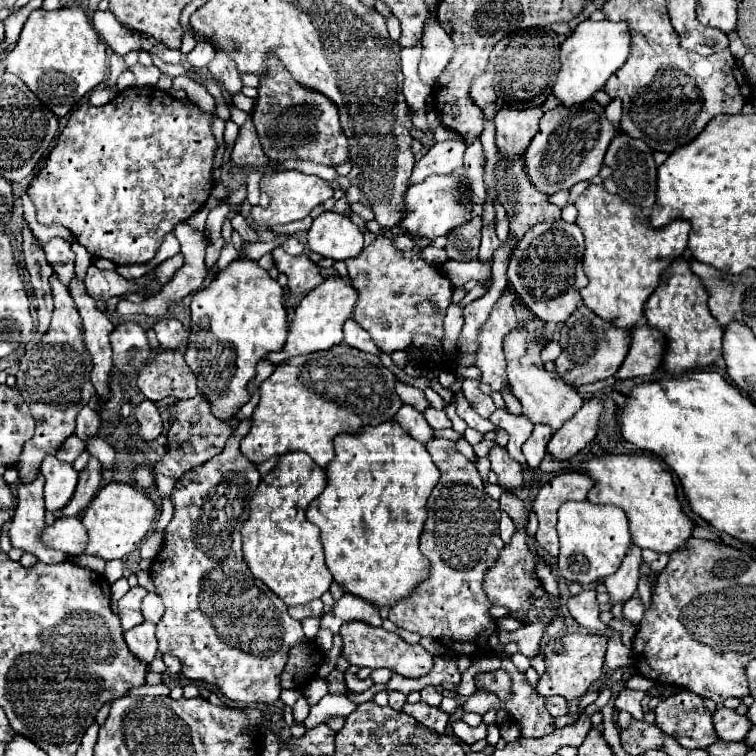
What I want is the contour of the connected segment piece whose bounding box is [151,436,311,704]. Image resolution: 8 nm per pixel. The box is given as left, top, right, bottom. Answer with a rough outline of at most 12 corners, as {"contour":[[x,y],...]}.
{"contour":[[231,436],[177,480],[153,558],[159,652],[281,698],[287,606],[243,562],[261,476]]}

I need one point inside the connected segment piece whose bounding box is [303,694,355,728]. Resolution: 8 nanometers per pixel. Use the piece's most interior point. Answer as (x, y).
(330, 705)

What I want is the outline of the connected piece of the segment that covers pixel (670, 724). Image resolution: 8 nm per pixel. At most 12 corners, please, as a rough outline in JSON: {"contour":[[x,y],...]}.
{"contour":[[689,690],[667,696],[657,726],[687,750],[717,740],[711,712]]}

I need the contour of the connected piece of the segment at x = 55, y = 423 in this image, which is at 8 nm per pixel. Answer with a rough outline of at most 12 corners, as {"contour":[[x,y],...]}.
{"contour":[[55,276],[49,330],[17,388],[37,422],[15,466],[35,478],[95,396],[69,288]]}

